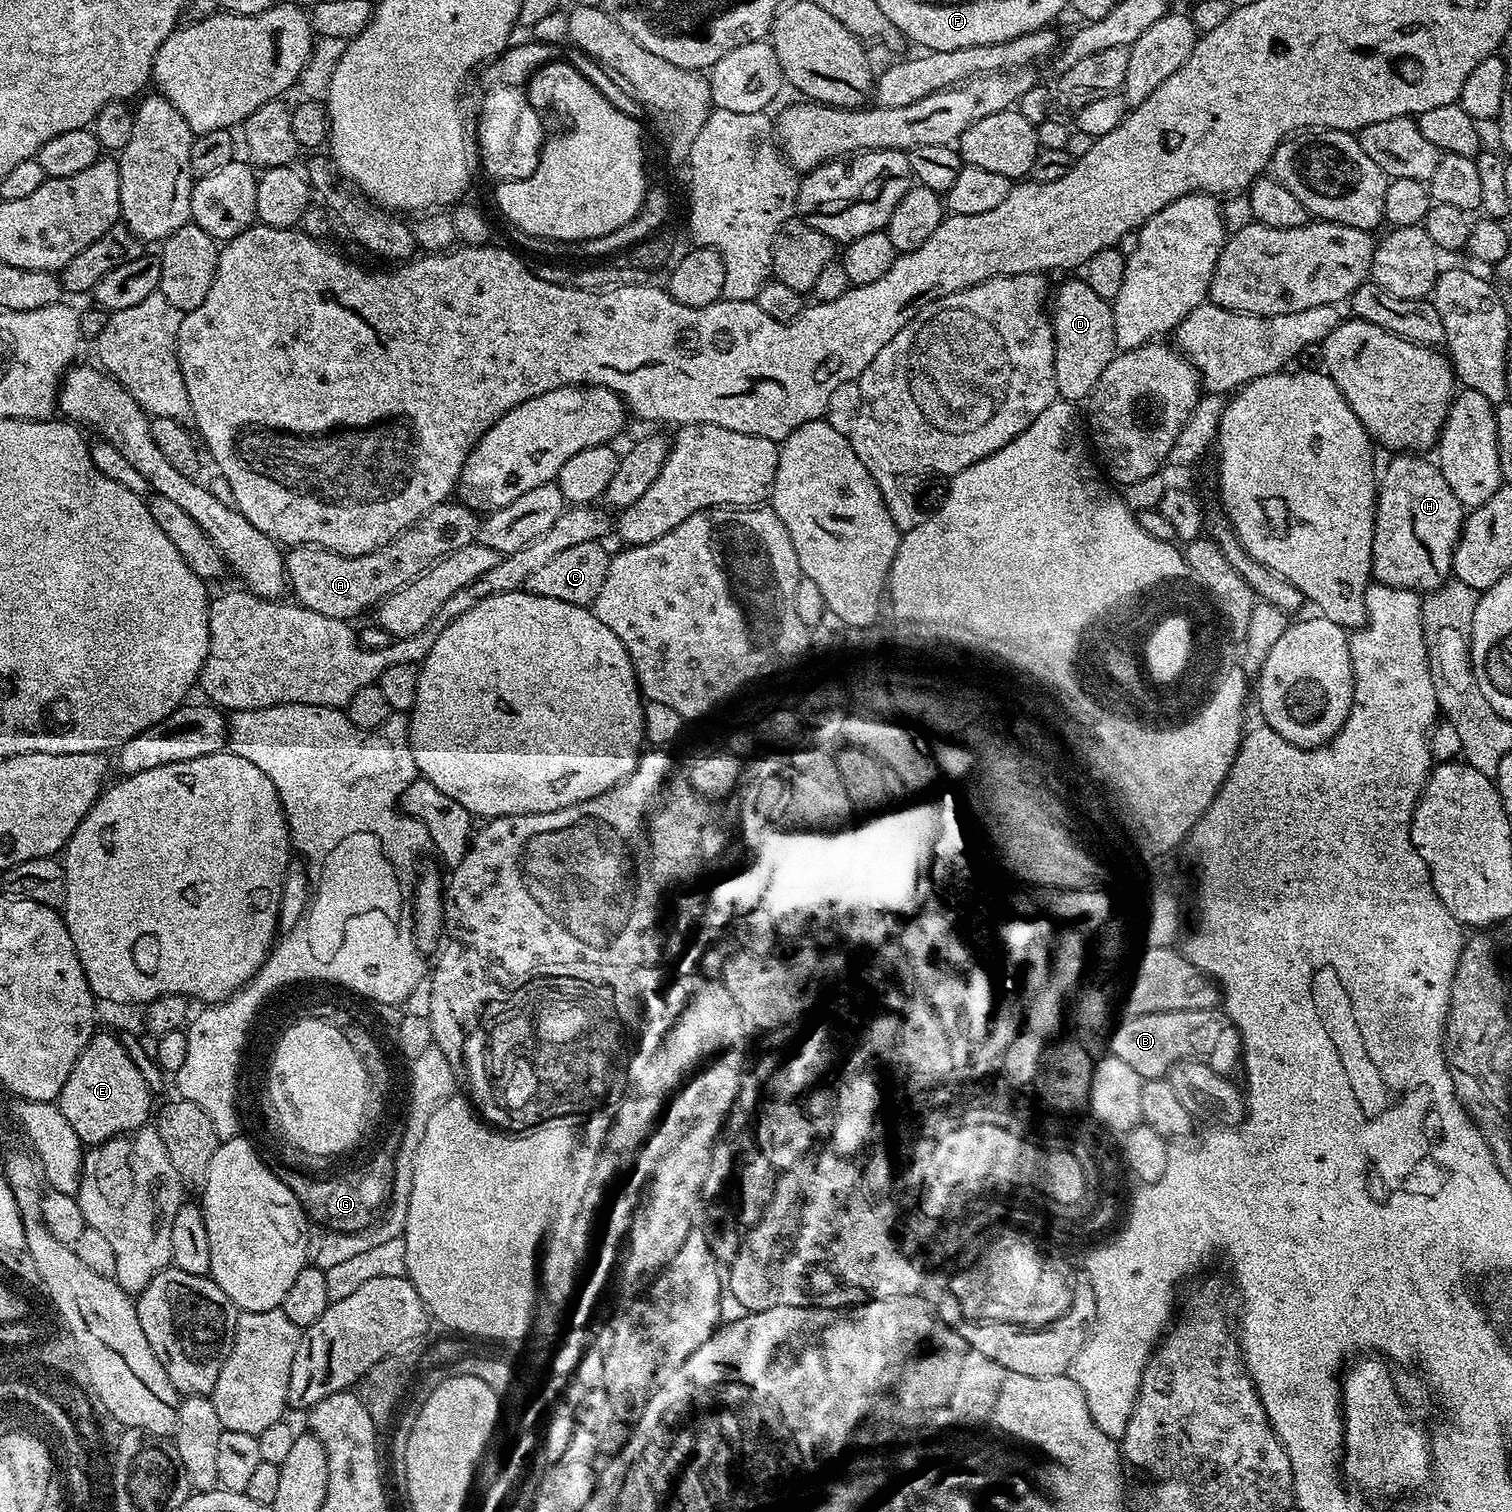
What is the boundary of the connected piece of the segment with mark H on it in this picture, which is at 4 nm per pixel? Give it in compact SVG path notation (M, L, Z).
M1420 454L1393 456L1396 457L1385 466L1384 476L1382 472L1378 480L1372 575L1377 584L1427 594L1449 583L1466 509L1454 498L1454 490L1450 490L1431 459L1423 460Z

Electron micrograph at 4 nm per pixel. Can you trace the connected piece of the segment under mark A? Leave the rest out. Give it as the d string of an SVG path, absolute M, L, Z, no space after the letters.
M445 502L434 506L434 510L430 510L422 518L418 518L418 522L414 522L407 528L405 532L400 532L388 544L383 544L378 550L374 550L370 554L362 554L361 556L343 556L337 552L330 551L329 548L322 548L319 546L296 546L287 553L284 561L284 571L286 573L287 583L290 585L290 592L293 592L295 599L298 601L301 608L309 608L318 614L326 614L326 618L338 618L339 620L347 620L349 622L355 621L355 616L360 616L364 611L375 609L380 603L390 594L394 594L398 590L402 590L410 582L414 582L426 570L430 570L442 558L446 558L450 554L454 554L454 550L462 550L462 546L470 546L476 539L476 531L480 528L480 520L477 513L473 512L471 508L465 507L459 502Z

